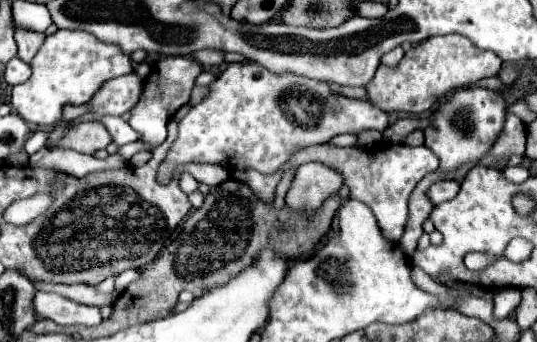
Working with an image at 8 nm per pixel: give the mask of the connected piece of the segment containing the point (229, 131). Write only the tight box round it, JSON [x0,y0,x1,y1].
[160,63,388,179]

